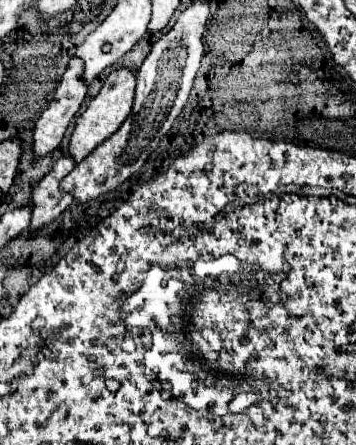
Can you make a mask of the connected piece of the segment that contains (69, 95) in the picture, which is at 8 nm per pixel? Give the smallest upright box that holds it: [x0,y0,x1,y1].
[33,57,89,159]

